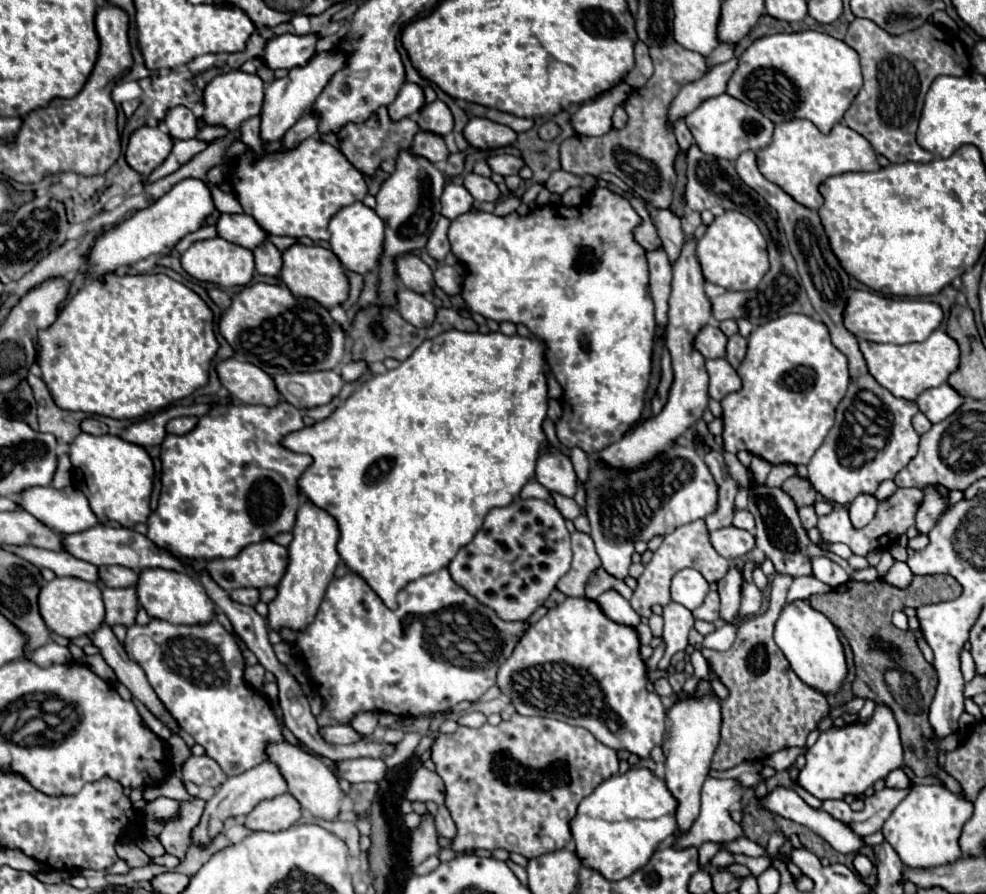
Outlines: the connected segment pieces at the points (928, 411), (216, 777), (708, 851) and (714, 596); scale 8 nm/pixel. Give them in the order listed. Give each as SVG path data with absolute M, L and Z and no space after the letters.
M942 384L938 388L930 388L924 390L918 398L916 404L920 408L920 412L932 422L942 422L944 418L948 418L954 410L958 410L962 406L964 398L948 384Z
M192 754L182 764L182 776L184 780L190 780L198 786L212 786L212 788L218 788L226 780L226 774L220 770L220 766L206 754L204 756Z
M704 842L704 846L700 846L700 864L702 864L702 868L706 868L706 864L716 856L720 846L722 846L722 842Z
M712 590L712 592L706 596L706 600L702 602L702 606L698 606L696 610L692 610L692 614L694 614L694 618L698 618L698 620L718 622L718 620L720 620L718 610L720 610L720 598L718 598L718 592Z

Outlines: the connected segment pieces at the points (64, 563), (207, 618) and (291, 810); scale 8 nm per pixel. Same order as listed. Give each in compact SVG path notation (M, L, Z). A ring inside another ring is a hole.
M2 546L2 548L18 554L20 558L32 562L34 566L44 566L44 568L54 570L56 576L74 576L74 578L88 580L88 582L102 586L98 566L78 560L68 552L52 552L52 550L42 550L42 548L34 548L34 546L22 546L22 548Z
M162 568L144 570L138 580L138 602L148 612L150 618L166 620L172 624L194 626L194 624L212 622L216 618L216 608L208 598L204 586L196 582L192 576L174 570L162 570Z
M280 794L272 800L262 800L246 818L244 826L250 830L280 832L294 826L300 818L300 802L292 794Z

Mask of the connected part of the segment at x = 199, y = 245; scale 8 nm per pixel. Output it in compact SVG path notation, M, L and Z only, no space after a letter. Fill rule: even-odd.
M212 238L212 240L200 240L194 242L184 254L182 254L182 268L194 276L196 280L202 282L212 282L222 288L232 288L232 286L246 286L252 276L254 276L254 256L252 250L232 244L224 238Z

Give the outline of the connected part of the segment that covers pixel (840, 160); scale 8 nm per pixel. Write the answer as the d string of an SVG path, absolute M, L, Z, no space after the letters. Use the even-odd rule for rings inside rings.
M790 120L782 122L774 130L772 144L758 150L758 166L760 172L770 180L776 182L784 192L788 192L796 202L818 210L824 204L818 186L828 178L844 172L870 172L878 170L876 152L872 150L870 142L854 132L844 124L836 124L830 134L820 134L820 130L810 120Z

